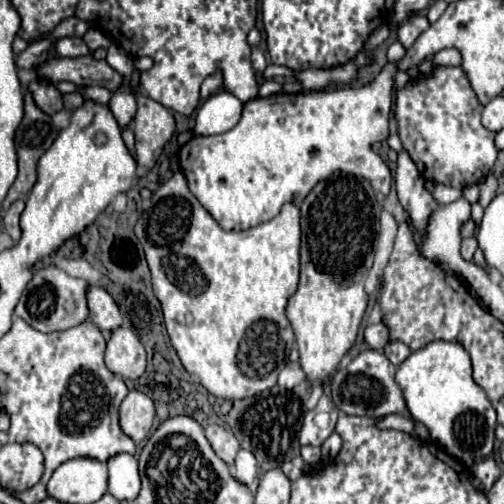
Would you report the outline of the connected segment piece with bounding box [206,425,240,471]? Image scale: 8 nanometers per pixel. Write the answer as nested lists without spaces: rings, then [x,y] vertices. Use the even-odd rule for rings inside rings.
[[[208,425],[206,427],[206,437],[212,445],[212,449],[216,451],[216,455],[230,467],[232,471],[232,465],[234,465],[234,457],[240,449],[240,443],[236,441],[236,437],[222,425]]]

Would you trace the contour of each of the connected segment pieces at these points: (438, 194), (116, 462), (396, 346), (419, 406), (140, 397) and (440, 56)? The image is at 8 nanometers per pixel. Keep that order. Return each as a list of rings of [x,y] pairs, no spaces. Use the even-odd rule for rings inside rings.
[[[426,181],[424,187],[428,189],[428,193],[432,193],[432,197],[440,203],[440,205],[446,205],[446,203],[452,203],[456,199],[462,197],[462,191],[460,189],[454,189],[452,185],[440,185],[436,181]]]
[[[120,453],[108,459],[108,491],[118,501],[134,501],[140,493],[140,475],[138,461],[134,455]]]
[[[390,341],[386,347],[384,347],[384,355],[392,361],[392,365],[400,365],[408,355],[410,355],[410,349],[404,345],[404,343],[400,343],[400,341]]]
[[[432,341],[424,349],[414,351],[396,371],[396,383],[400,385],[408,411],[414,419],[424,423],[430,429],[432,441],[444,447],[452,457],[462,461],[466,467],[472,467],[476,461],[488,457],[494,449],[494,429],[496,429],[496,411],[488,401],[486,393],[474,383],[472,379],[472,365],[470,355],[460,343],[446,343],[446,341]]]
[[[130,391],[124,397],[120,405],[120,427],[134,443],[146,439],[154,417],[152,407],[154,407],[152,399],[140,391]]]
[[[442,49],[434,55],[434,67],[458,67],[460,65],[460,53],[456,49]]]

